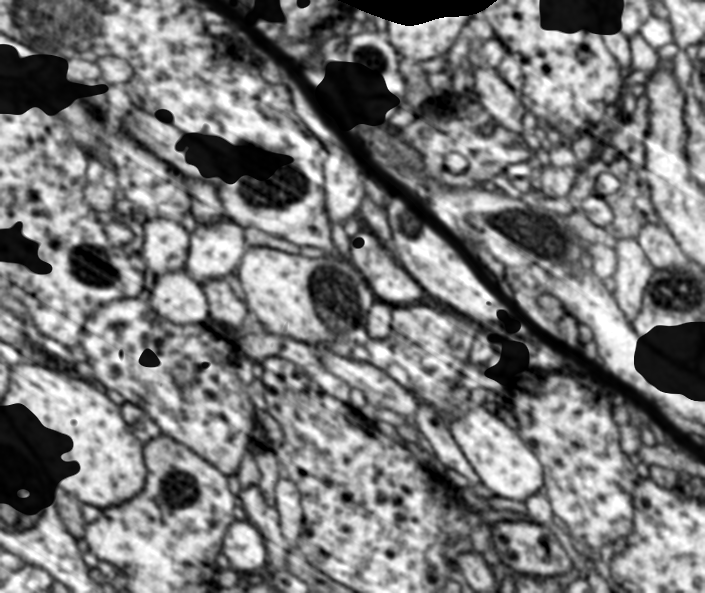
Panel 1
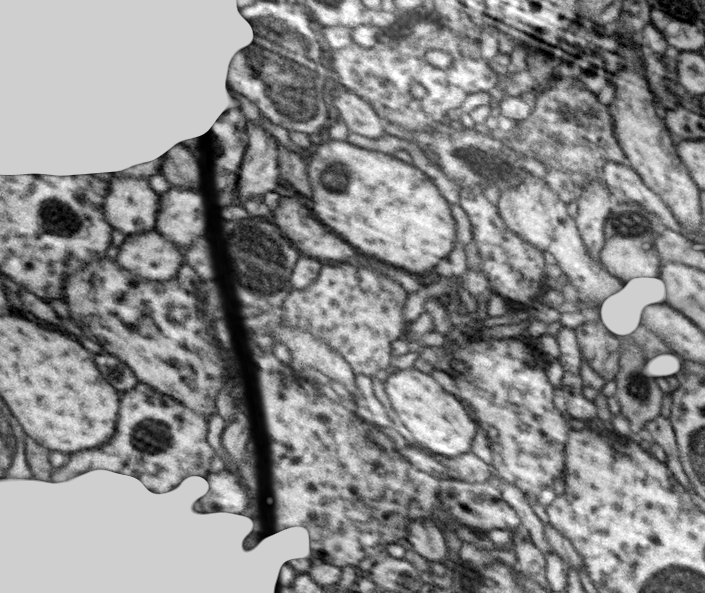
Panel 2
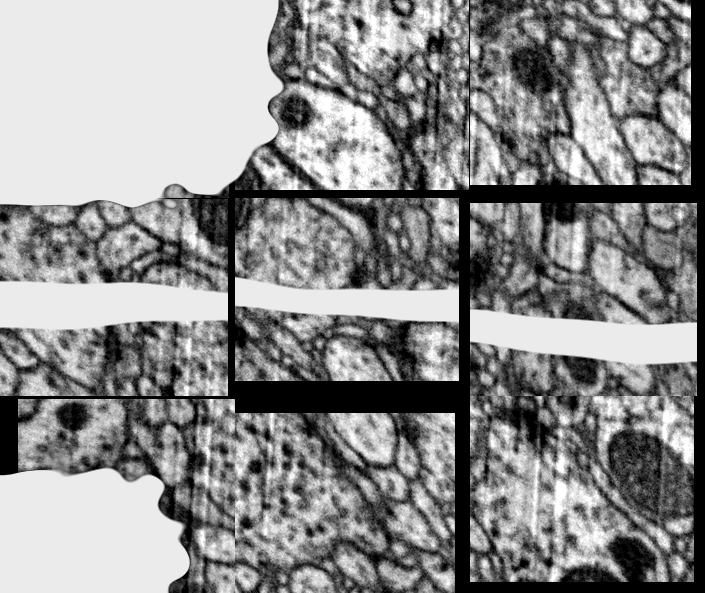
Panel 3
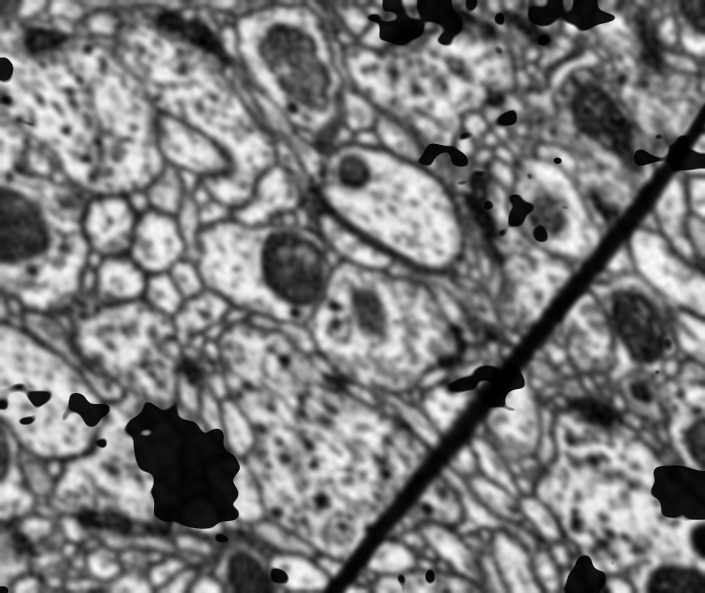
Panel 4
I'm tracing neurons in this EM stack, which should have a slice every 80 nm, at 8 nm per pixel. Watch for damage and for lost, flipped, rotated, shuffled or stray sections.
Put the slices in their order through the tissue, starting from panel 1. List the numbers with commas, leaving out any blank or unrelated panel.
1, 2, 3, 4

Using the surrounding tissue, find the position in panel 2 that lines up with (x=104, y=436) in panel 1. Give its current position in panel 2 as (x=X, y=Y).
(x=80, y=385)

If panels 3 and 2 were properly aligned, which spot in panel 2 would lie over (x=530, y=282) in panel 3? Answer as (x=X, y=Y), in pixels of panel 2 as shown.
(x=592, y=303)

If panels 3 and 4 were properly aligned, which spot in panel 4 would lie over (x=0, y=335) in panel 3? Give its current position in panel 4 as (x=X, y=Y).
(x=83, y=368)

